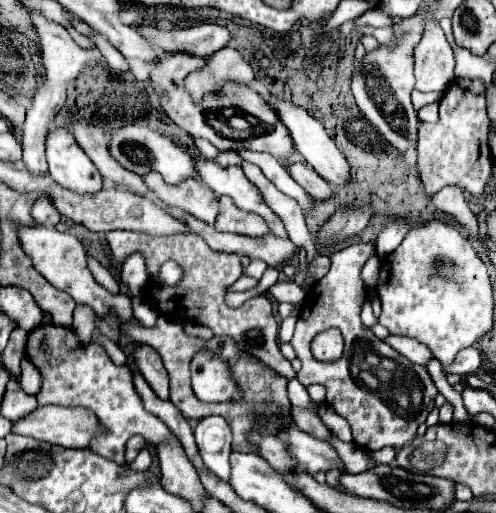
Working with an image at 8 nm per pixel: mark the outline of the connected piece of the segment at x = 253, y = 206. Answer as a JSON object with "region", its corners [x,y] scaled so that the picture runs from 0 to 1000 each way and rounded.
{"region":[[[389,304],[389,316],[397,316],[397,343],[433,378],[454,378],[454,382],[470,386],[478,405],[522,417],[538,433],[538,441],[546,444],[546,452],[554,460],[579,464],[579,448],[571,441],[571,429],[534,398],[522,366],[494,347],[486,324],[450,327],[442,320],[433,320],[429,312],[413,312],[401,304]]]}

